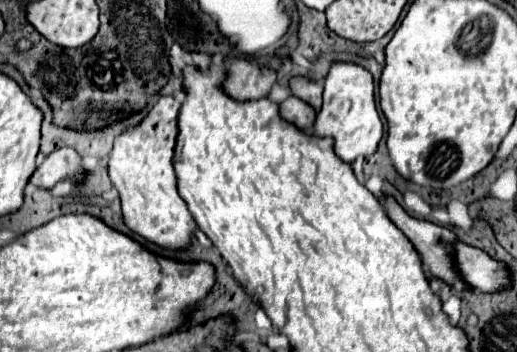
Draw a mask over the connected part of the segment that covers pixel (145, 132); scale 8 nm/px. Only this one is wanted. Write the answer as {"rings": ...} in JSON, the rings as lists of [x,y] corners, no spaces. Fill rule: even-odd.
{"rings":[[[160,97],[156,107],[152,107],[138,127],[116,137],[108,163],[110,181],[120,191],[126,227],[170,251],[190,249],[196,231],[196,221],[178,193],[176,171],[172,165],[178,135],[178,111],[180,103],[174,97]]]}

